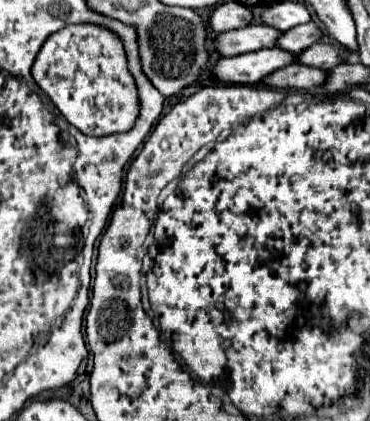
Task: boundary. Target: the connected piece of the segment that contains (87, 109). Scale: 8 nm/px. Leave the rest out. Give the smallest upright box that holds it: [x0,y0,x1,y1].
[32,24,140,136]

